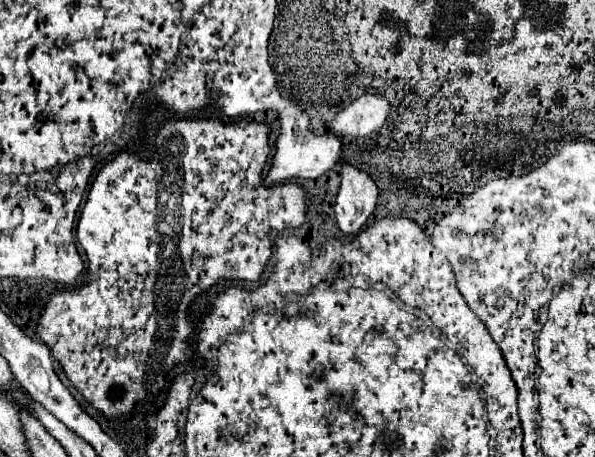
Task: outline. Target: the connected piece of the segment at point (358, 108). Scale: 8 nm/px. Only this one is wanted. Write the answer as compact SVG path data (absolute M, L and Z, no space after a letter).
M365 94L359 100L355 100L353 104L345 106L333 120L333 132L337 136L367 136L375 130L379 130L387 116L391 114L391 104L381 98L381 96L373 96L373 94Z

